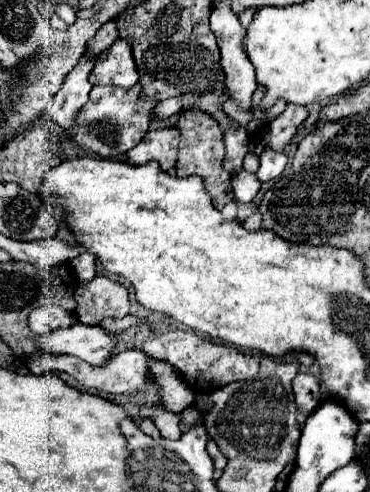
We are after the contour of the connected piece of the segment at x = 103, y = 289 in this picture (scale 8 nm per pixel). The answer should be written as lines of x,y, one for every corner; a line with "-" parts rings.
107,276
79,282
75,298
79,304
77,318
81,324
101,324
105,318
123,318
129,314
127,288

